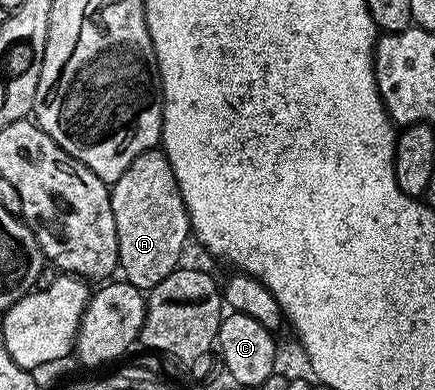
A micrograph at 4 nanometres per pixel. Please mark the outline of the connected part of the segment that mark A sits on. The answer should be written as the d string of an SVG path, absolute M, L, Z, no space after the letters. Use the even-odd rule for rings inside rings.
M154 148L135 156L127 172L112 183L109 199L115 216L120 273L125 273L122 274L124 281L142 292L153 290L155 284L167 280L167 276L182 265L181 253L185 250L185 241L191 238L189 213L164 149Z

